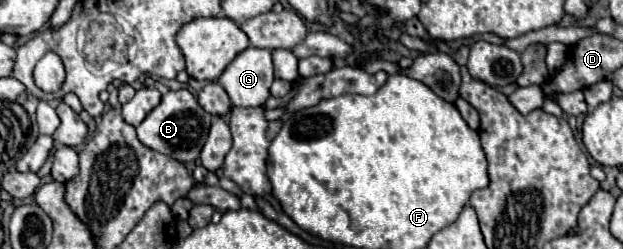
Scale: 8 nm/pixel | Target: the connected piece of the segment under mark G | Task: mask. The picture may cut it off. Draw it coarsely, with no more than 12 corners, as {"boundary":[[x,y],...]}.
{"boundary":[[247,47],[217,81],[235,107],[263,105],[271,51]]}

